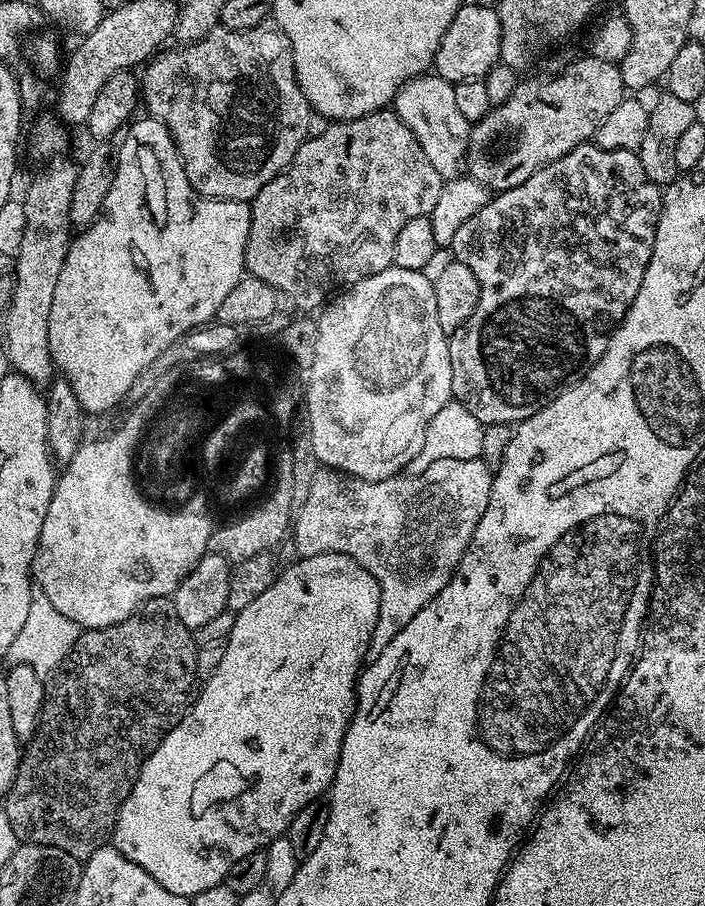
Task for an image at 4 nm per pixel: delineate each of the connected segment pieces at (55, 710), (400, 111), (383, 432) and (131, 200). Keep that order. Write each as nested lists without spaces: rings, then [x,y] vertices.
[[[166,596],[150,598],[141,611],[135,616],[128,616],[121,624],[81,631],[78,642],[74,642],[70,654],[66,654],[66,658],[56,667],[56,671],[47,677],[44,705],[40,711],[40,724],[32,739],[23,745],[14,786],[10,786],[10,790],[3,797],[2,810],[9,819],[10,826],[13,827],[20,844],[54,846],[58,850],[66,850],[66,854],[83,862],[90,854],[94,854],[94,850],[105,847],[111,841],[122,802],[126,802],[145,760],[160,745],[167,732],[187,714],[194,699],[194,693],[198,688],[196,650],[193,629],[182,626],[182,618],[178,618],[178,610],[174,610],[174,602]]]
[[[435,74],[415,76],[400,87],[394,101],[394,111],[400,121],[418,138],[418,144],[430,158],[434,170],[445,178],[461,175],[462,165],[468,154],[468,119],[458,110],[454,99],[454,84]]]
[[[393,266],[370,278],[362,278],[357,284],[341,291],[339,295],[329,299],[323,305],[320,314],[321,316],[316,320],[317,350],[314,364],[306,368],[308,389],[304,392],[304,400],[308,403],[308,428],[312,431],[310,439],[314,444],[314,454],[317,455],[323,467],[334,468],[337,472],[345,472],[348,476],[356,476],[359,480],[385,480],[391,476],[399,476],[418,454],[418,450],[422,450],[422,442],[426,442],[426,426],[430,426],[430,418],[434,418],[434,414],[438,414],[438,410],[442,410],[442,406],[446,406],[448,401],[453,399],[449,336],[445,334],[442,325],[438,322],[438,301],[434,299],[434,286],[421,271],[415,272]]]
[[[151,118],[143,119],[133,119],[123,133],[124,141],[121,142],[120,148],[118,147],[116,157],[114,186],[110,186],[106,194],[104,208],[100,211],[100,215],[87,228],[77,231],[71,237],[66,262],[62,266],[62,274],[58,274],[58,286],[54,286],[54,302],[50,306],[48,334],[52,363],[59,371],[60,368],[64,371],[61,372],[62,379],[70,382],[74,394],[78,394],[78,402],[88,414],[108,412],[124,395],[128,396],[139,375],[150,366],[154,358],[158,357],[166,346],[184,332],[207,325],[215,317],[218,306],[222,306],[222,301],[230,295],[230,290],[234,290],[234,286],[238,286],[240,279],[246,275],[244,255],[246,242],[250,238],[251,203],[210,200],[206,196],[201,196],[199,192],[195,192],[186,178],[186,170],[182,166],[170,130],[166,130],[162,122]]]

